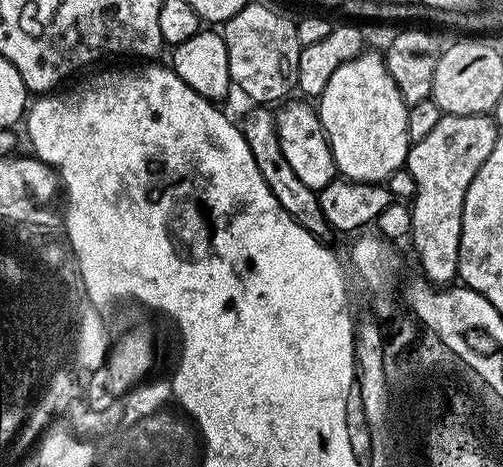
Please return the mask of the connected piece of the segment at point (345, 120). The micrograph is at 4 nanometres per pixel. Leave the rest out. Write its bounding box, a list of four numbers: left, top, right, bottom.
[318,51,410,183]

